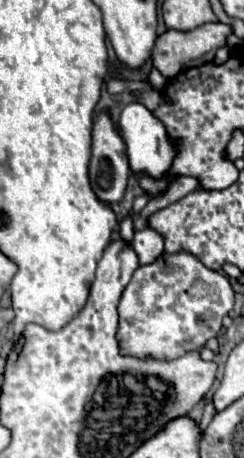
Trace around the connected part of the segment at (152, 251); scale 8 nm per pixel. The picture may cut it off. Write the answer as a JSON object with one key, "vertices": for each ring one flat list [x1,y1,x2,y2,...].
{"vertices":[[144,228,142,232,136,232,136,234,134,234,132,248,136,250,136,256,138,256,140,266,146,266,148,262,154,262,156,258,162,256,164,238,162,238,156,230]]}

